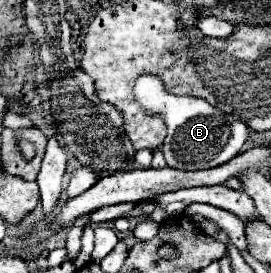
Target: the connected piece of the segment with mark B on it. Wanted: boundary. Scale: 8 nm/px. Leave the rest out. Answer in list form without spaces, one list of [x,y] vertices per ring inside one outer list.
[[[139,76],[139,80],[135,80],[135,98],[145,108],[145,112],[163,116],[169,128],[163,142],[163,154],[177,156],[171,162],[181,166],[183,170],[203,170],[215,166],[211,162],[207,164],[203,156],[217,156],[217,164],[225,164],[237,154],[241,154],[243,144],[249,138],[249,126],[243,120],[233,114],[221,112],[203,98],[169,94],[157,76]]]

